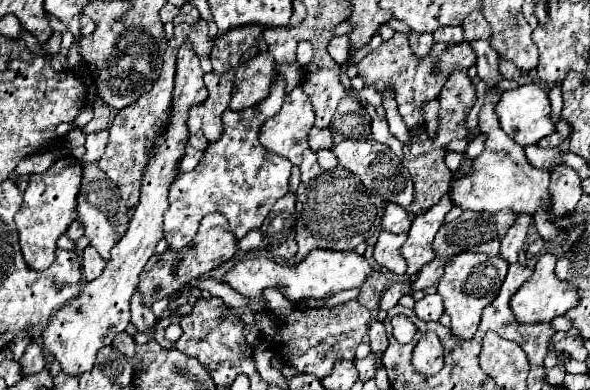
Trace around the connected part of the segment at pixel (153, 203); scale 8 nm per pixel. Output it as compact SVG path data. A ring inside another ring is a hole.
M185 40L177 54L177 74L175 74L175 92L173 92L173 116L167 132L159 138L157 150L153 150L153 156L145 168L143 186L141 186L141 200L135 208L135 214L131 218L131 224L125 232L125 236L113 246L111 258L105 264L105 270L99 278L85 284L81 298L77 302L69 302L69 306L63 306L51 320L49 326L43 328L43 346L55 356L63 370L67 374L83 374L89 372L95 364L97 350L103 346L109 346L113 338L123 332L129 324L129 302L135 294L135 288L139 284L139 274L145 266L145 262L155 254L157 242L163 238L161 234L161 222L167 202L167 192L171 182L177 176L177 162L185 154L185 142L189 138L187 132L187 112L193 104L199 104L207 98L207 88L203 84L203 70L199 66L199 58L195 50L191 48L191 42Z

